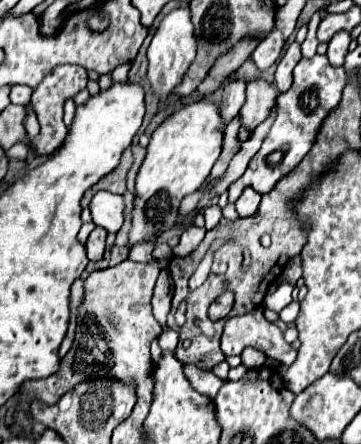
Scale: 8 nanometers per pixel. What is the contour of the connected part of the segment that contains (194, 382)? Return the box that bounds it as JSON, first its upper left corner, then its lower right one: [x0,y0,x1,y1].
[183,365,227,399]

